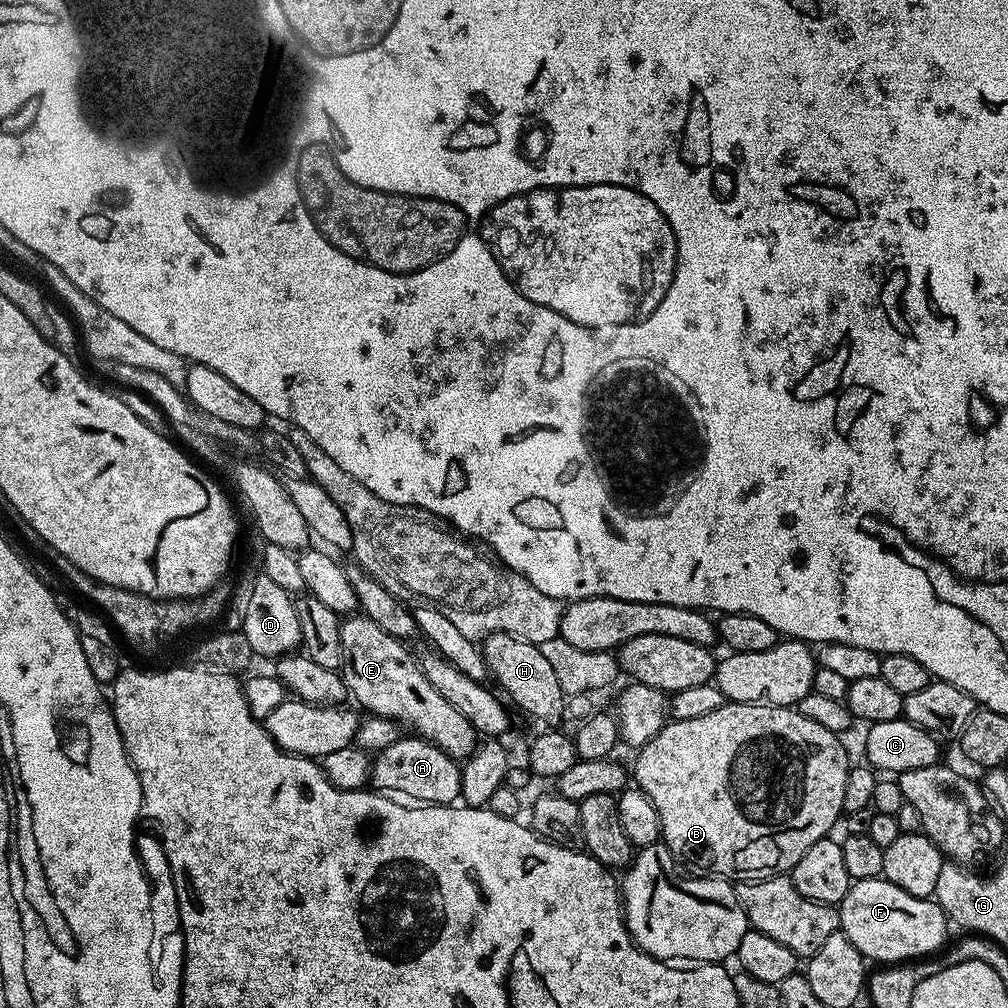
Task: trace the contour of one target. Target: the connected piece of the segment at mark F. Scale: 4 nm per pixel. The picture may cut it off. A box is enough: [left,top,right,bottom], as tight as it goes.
[838,878,950,962]

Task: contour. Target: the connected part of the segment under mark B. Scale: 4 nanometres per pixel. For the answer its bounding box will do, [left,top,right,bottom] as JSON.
[634,702,850,882]

